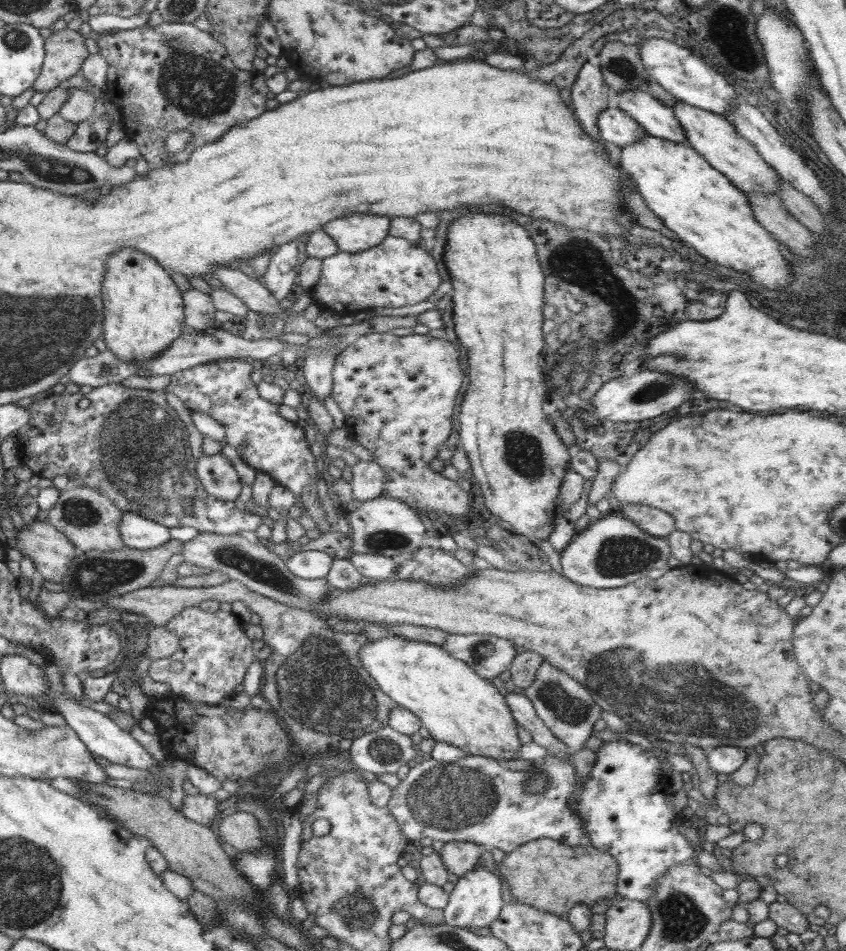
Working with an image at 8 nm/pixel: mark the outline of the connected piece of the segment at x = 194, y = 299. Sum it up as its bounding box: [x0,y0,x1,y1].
[182,286,214,331]

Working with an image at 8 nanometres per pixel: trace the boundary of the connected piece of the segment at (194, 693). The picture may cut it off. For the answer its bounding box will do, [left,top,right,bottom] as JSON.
[147,606,257,705]

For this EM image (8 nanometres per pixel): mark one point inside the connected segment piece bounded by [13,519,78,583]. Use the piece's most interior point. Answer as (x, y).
(51, 551)

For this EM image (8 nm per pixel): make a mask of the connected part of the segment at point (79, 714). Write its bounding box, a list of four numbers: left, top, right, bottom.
[43,696,157,770]

